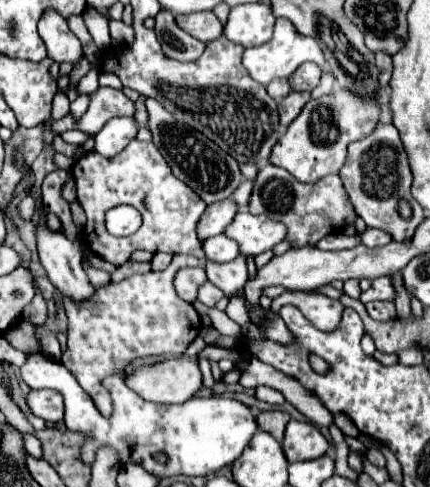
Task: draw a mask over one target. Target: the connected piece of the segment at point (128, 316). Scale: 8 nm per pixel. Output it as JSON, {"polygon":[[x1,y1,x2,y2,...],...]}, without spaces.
{"polygon":[[174,256,162,272,130,276,118,284,98,288,94,298,86,302,70,302,64,298,68,314,68,348,62,354,62,364,90,394,102,414,110,414,112,404,106,388,100,384,104,376,124,374,124,366,138,356,174,354,180,356,200,332,200,316,194,306,182,300,174,290,174,276,180,268,198,266,194,256]]}

